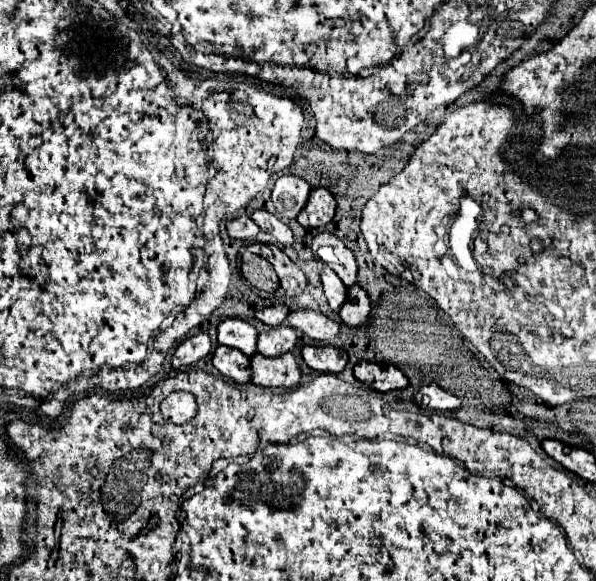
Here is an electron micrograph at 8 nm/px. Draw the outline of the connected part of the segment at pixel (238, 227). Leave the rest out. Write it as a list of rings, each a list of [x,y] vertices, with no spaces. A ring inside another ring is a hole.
[[[241,216],[241,218],[227,222],[227,232],[235,240],[247,240],[249,242],[249,240],[257,238],[261,228],[251,220],[251,216]]]

